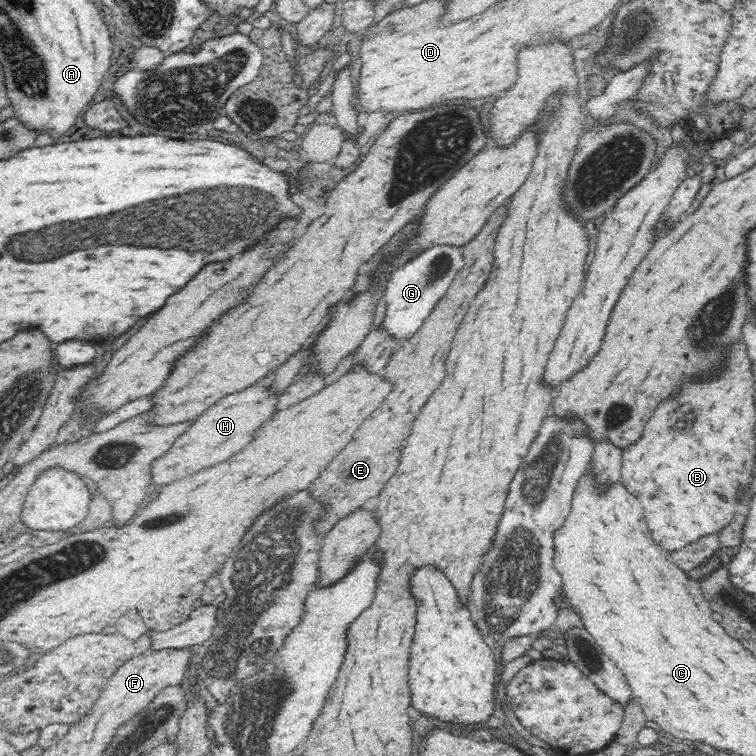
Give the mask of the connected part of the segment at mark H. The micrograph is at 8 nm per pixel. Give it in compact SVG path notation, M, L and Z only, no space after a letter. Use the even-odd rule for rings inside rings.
M260 382L254 388L248 388L244 392L218 400L218 404L212 404L206 412L202 412L202 416L198 416L190 424L190 428L186 428L186 432L182 432L182 436L174 440L174 444L170 446L166 454L158 456L158 460L150 464L152 484L164 486L188 474L200 472L202 468L210 468L222 460L228 460L232 454L244 448L252 440L252 432L264 420L270 418L270 414L274 412L274 404L276 404L276 398L268 396L264 390L264 384Z

